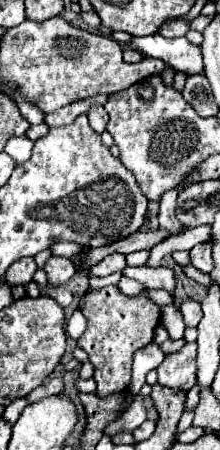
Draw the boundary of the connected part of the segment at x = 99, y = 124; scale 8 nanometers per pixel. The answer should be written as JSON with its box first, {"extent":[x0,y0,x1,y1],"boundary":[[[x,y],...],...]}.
{"extent":[86,106,108,134],"boundary":[[[94,106],[86,114],[88,114],[88,120],[90,120],[92,130],[98,132],[98,134],[102,134],[106,130],[106,124],[108,124],[108,114],[106,114],[104,106]]]}

